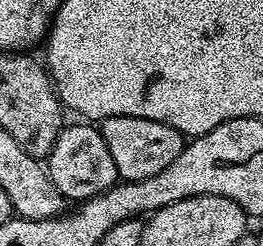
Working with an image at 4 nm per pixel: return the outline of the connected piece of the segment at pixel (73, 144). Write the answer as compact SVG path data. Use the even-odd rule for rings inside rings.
M74 121L71 125L63 126L62 132L56 137L56 145L52 145L48 156L48 174L52 185L62 194L63 200L81 201L90 199L93 195L102 195L115 183L119 182L116 161L112 161L112 153L108 153L108 145L104 145L104 137L97 126L86 121Z

